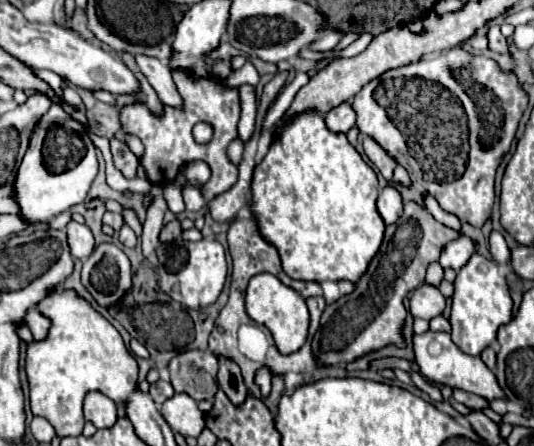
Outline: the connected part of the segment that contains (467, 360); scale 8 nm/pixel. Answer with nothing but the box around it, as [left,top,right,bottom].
[413,331,505,399]

